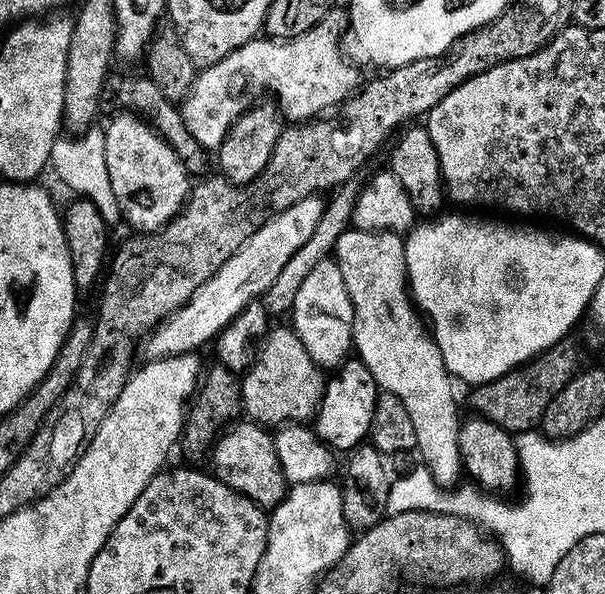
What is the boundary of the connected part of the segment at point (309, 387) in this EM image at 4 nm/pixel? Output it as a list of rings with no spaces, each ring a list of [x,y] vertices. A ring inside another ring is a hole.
[[[290,326],[273,327],[264,340],[264,347],[256,356],[256,361],[243,373],[240,381],[240,403],[249,421],[259,425],[283,426],[308,422],[320,409],[320,399],[324,396],[325,373],[306,354],[302,338]]]

